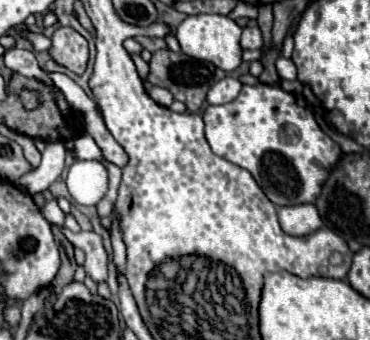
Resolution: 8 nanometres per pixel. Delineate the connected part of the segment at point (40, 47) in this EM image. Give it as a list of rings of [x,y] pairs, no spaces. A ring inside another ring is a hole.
[[[25,27],[21,28],[18,35],[24,37],[31,42],[35,52],[49,50],[52,46],[51,40],[43,34],[32,33]]]

